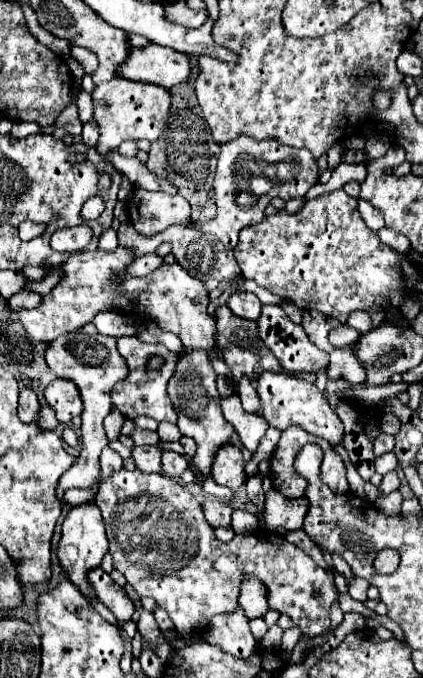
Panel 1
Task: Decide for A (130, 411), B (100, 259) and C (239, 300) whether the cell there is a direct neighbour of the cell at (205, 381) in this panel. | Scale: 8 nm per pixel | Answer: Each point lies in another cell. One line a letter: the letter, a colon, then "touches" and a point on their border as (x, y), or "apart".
A: touches (168, 392)
B: touches (197, 348)
C: apart

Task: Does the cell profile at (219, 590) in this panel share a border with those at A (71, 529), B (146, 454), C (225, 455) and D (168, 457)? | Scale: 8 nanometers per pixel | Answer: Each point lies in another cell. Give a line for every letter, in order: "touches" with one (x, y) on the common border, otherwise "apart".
A: touches (103, 522)
B: touches (148, 472)
C: apart
D: touches (169, 477)

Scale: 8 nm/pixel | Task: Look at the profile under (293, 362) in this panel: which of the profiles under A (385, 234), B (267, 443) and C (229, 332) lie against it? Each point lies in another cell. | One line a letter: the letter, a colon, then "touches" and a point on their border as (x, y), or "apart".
A: apart
B: apart
C: touches (270, 350)

